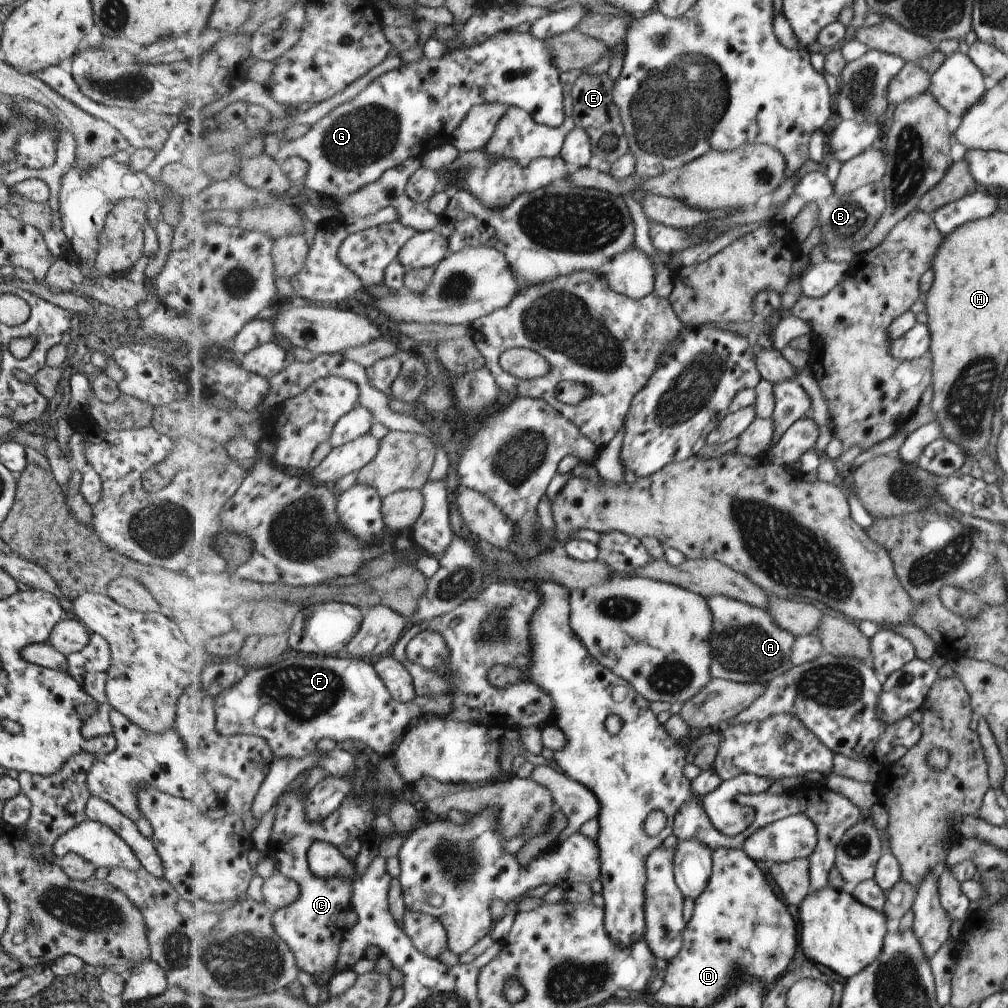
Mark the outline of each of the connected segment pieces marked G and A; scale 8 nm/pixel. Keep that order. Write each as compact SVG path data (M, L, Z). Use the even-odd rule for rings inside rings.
M498 32L483 43L469 48L445 53L435 59L421 58L417 62L403 64L379 75L352 101L332 109L317 121L307 134L292 142L283 142L281 134L265 138L265 152L275 160L283 162L290 156L298 156L308 163L305 188L309 195L331 201L349 197L377 182L387 170L395 168L408 158L421 158L429 151L451 144L454 134L467 113L475 105L495 101L511 107L530 111L544 125L561 126L566 119L562 70L553 62L550 46L545 39L538 39L530 32Z
M711 595L706 599L715 618L711 638L715 650L712 678L768 684L794 667L791 654L797 637L783 628L771 612L727 595Z

